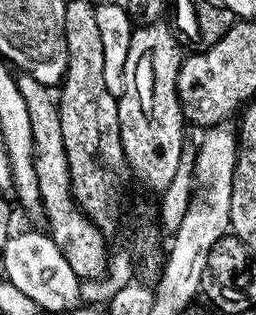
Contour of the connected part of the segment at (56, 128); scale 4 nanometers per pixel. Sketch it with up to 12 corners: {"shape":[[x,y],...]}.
{"shape":[[26,75],[46,232],[80,279],[104,276],[108,238],[80,211],[56,94]]}

